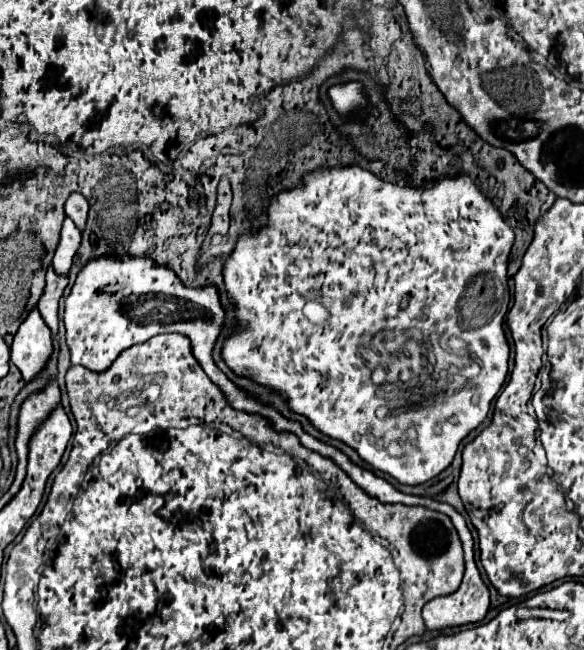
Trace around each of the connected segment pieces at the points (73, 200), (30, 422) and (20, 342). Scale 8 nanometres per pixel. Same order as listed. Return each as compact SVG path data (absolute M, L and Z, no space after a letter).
M71 194L67 204L65 204L65 212L67 216L77 224L79 230L85 230L85 222L87 222L87 212L89 212L89 202L81 196L81 194Z
M51 382L41 394L33 394L21 406L19 432L17 432L17 440L15 440L17 456L21 458L21 466L19 466L21 472L19 472L19 480L15 480L15 484L11 486L11 490L15 490L15 494L21 490L23 476L25 476L23 472L27 472L29 436L33 436L33 428L37 428L37 424L41 424L41 420L47 420L49 418L49 412L53 412L53 408L57 408L59 402L61 402L59 386L57 386L57 382Z
M33 310L15 334L11 344L11 362L21 370L23 380L31 382L47 366L51 354L51 330L41 320L41 314Z

